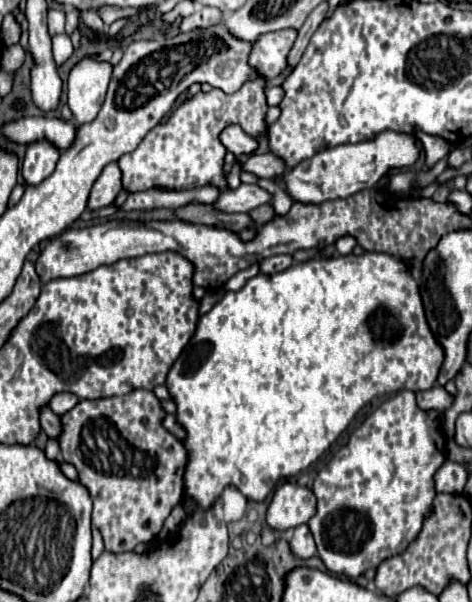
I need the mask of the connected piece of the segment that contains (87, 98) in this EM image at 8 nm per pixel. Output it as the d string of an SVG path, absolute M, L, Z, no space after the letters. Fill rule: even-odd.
M85 55L73 65L67 79L67 105L73 111L75 123L89 123L97 117L111 73L113 65L109 61L99 61L97 55Z

